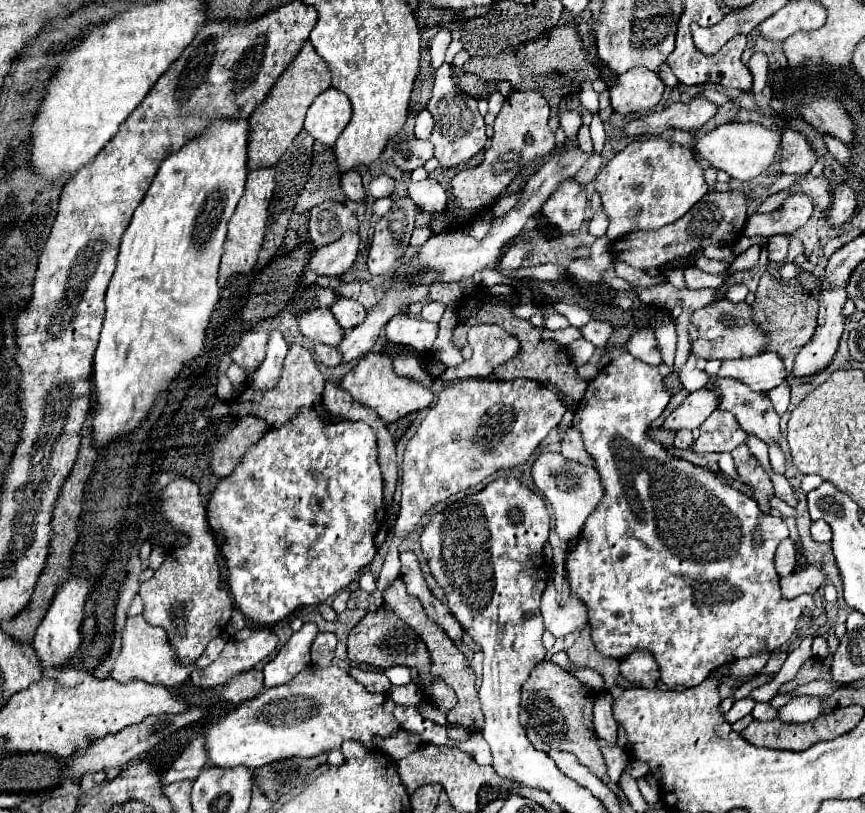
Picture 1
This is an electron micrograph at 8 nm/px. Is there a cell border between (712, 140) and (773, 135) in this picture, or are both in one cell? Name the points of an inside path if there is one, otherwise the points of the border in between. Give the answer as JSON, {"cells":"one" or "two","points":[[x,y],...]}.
{"cells":"one","points":[[743,135]]}

